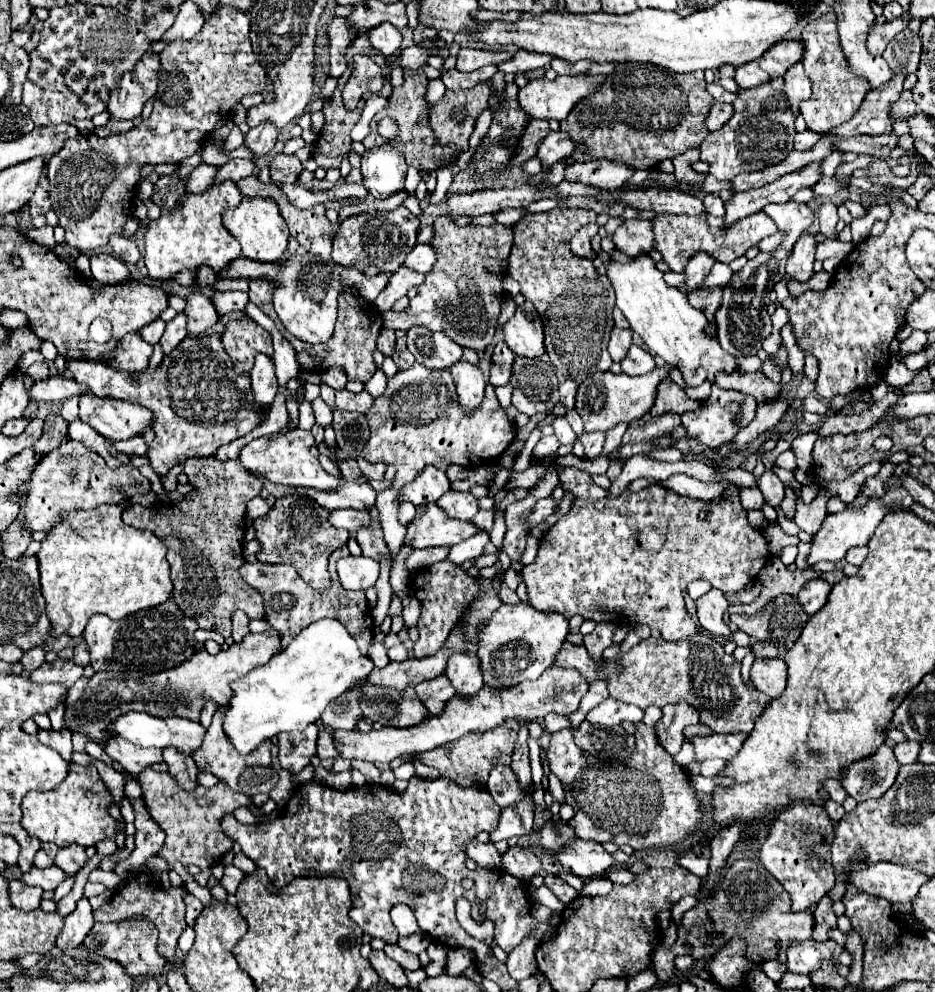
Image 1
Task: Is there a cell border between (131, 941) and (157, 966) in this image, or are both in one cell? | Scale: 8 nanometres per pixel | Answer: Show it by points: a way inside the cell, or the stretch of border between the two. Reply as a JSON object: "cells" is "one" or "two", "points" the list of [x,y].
{"cells":"one","points":[[146,950]]}

